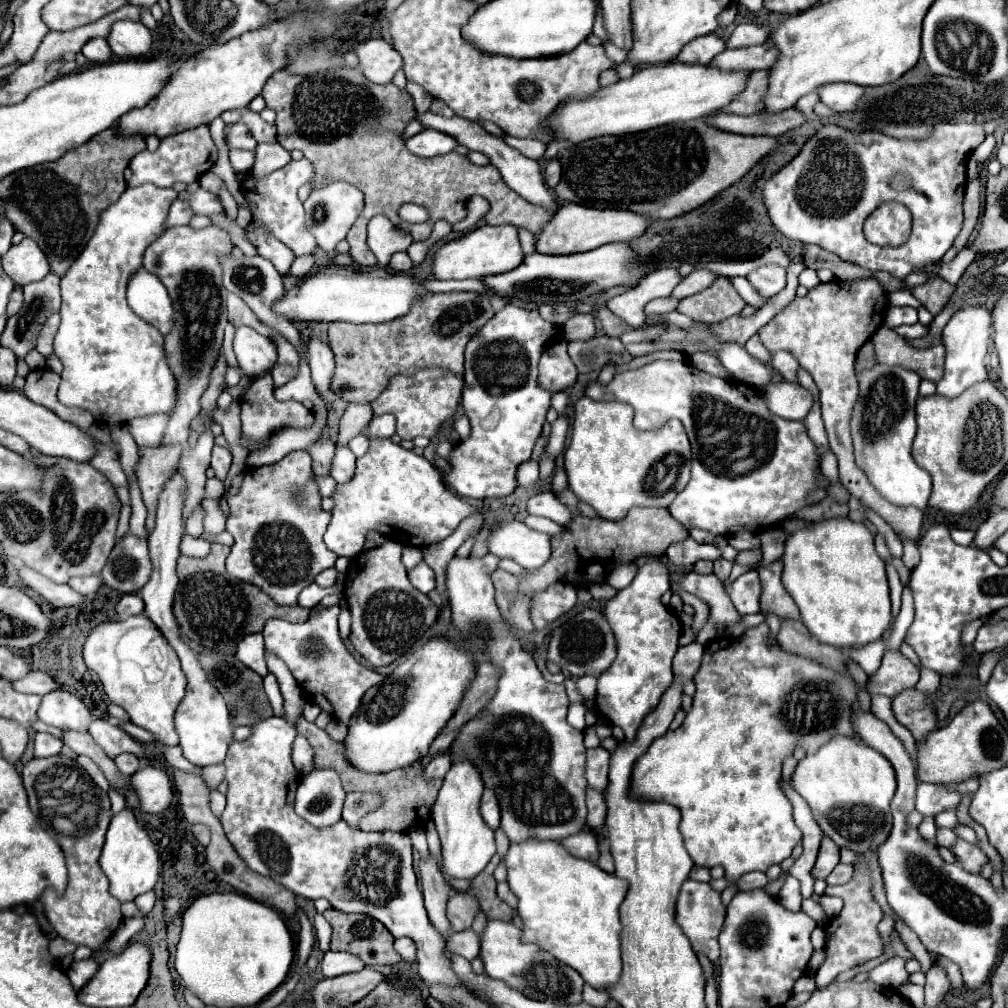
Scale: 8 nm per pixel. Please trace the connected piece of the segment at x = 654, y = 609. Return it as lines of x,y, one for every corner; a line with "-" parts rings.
652,560
638,568
630,586
606,602
606,618
616,638
618,656
598,678
596,708
600,718
624,730
626,740
634,740
646,714
658,706
662,694
672,684
672,658
678,650
682,624
678,616
660,602
666,590
670,590
668,570

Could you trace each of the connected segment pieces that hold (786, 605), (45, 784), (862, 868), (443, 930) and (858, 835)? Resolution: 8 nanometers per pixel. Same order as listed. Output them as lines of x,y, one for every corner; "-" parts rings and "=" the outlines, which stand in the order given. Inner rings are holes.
776,560
768,566
760,566
760,580
762,580
762,612
774,612
780,618
784,616
798,616
798,608
782,584
782,560
=
62,754
50,758
32,758
22,768
22,780
32,812
42,822
42,828
54,834
64,848
70,876
62,898
52,892
44,892
40,900
44,904
44,914
60,938
98,952
122,922
120,902
110,896
108,878
98,864
104,836
112,820
108,794
94,784
94,780
76,764
76,760
=
860,864
854,870
854,876
850,882
842,884
842,886
828,886
826,894
834,894
840,896
844,900
844,908
842,912
828,920
824,932
826,932
826,960
820,966
820,970
816,972
816,986
824,988
830,982
834,982
834,978
844,972
850,970
854,966
862,966
868,960
874,960
878,956
882,956
882,938
878,936
878,922
882,920
882,910
876,902
876,898
872,896
872,878
870,878
870,870
866,864
=
434,856
420,862
420,874
422,874
422,892
428,918
432,920
432,926
442,934
442,938
446,938
452,932
446,918
446,902
450,898
452,888
444,882
=
836,736
836,740
830,740
828,744
824,744
824,748
798,762
796,772
792,776
792,786
808,802
822,832
830,836
836,846
850,848
860,856
870,848
878,848
880,844
886,842
892,830
890,800
896,792
896,776
892,764
888,764
888,760
880,752
868,748
862,740

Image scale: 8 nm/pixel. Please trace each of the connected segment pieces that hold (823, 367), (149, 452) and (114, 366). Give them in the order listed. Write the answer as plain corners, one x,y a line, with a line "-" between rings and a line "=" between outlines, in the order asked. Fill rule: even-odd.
832,280
812,288
804,298
794,298
772,322
768,322
760,332
760,340
770,352
786,350
790,352
802,368
810,370
822,404
822,418
828,432
828,442
832,452
838,458
840,482
856,496
864,506
880,514
896,532
904,532
912,542
918,540
922,526
922,512
918,508
896,508
888,504
874,488
868,484
868,478
854,464
852,456
852,438
850,438
850,414
852,404
858,396
858,380
854,376
854,360
858,348
870,340
874,330
884,322
888,300
878,280
852,280
840,282
=
180,444
142,448
138,452
140,458
134,466
134,474
138,478
138,484
140,484
140,490
142,490
142,500
144,500
144,506
148,510
148,518
146,518
148,530
154,528
160,488
164,488
168,474
172,474
172,470
178,466
180,454
182,454
=
144,184
138,188
126,188
112,208
102,212
100,224
88,242
88,248
80,254
70,272
62,278
62,310
60,328
54,340
54,354
64,364
60,402
80,406
98,422
130,422
138,416
150,416
156,412
170,412
176,404
176,380
166,364
162,334
136,316
126,302
126,286
130,274
142,266
142,256
148,244
152,244
160,232
164,232
164,220
168,216
170,204
178,198
174,188
158,188
154,184

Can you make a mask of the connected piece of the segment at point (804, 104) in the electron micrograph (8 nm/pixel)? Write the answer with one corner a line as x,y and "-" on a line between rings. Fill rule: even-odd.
812,92
812,94
808,94
808,96
802,96
798,102
796,102
796,110
800,110
804,116
806,116
806,120
812,120
814,118
814,106
816,106
816,102
818,102
820,98

